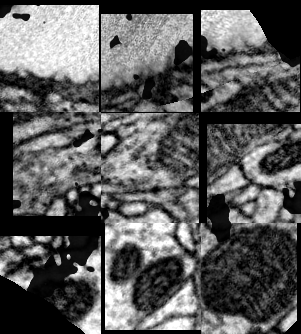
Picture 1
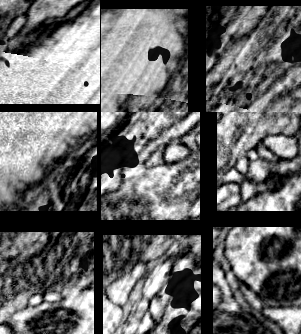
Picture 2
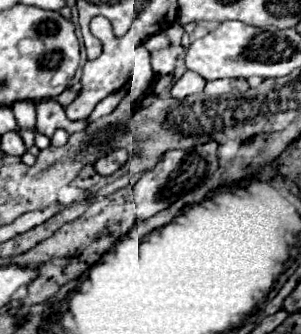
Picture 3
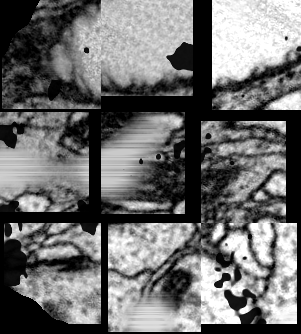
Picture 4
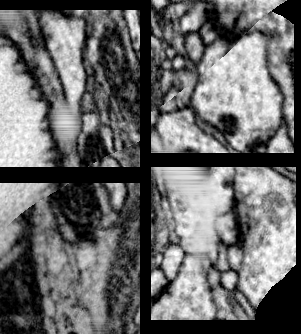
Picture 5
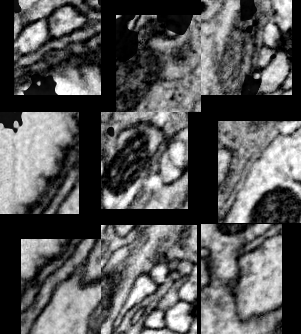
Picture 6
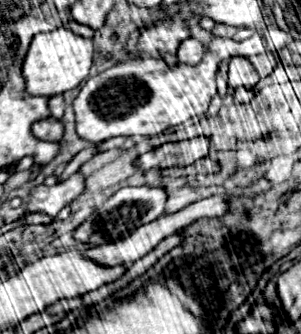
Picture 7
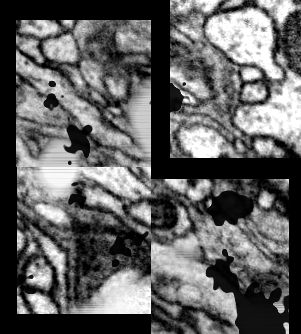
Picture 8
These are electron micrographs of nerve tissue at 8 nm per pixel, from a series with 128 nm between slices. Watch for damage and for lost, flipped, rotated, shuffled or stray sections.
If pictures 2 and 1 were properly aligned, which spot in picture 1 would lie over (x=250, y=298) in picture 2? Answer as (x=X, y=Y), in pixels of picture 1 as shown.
(x=197, y=255)

